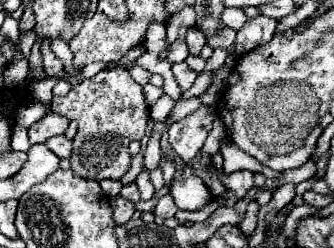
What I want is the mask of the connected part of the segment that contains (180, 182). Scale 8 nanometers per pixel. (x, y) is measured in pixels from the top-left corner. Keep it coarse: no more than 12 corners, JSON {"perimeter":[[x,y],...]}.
{"perimeter":[[173,177],[169,195],[179,209],[197,211],[211,201],[199,177]]}

